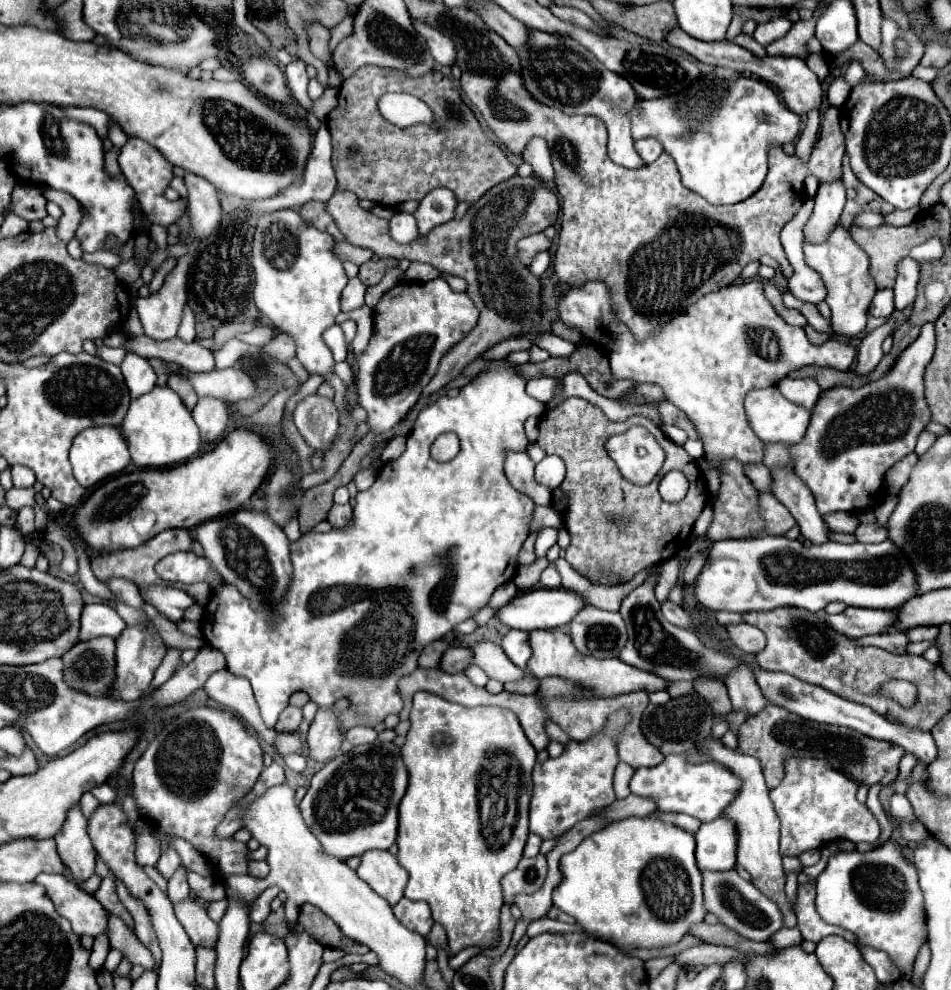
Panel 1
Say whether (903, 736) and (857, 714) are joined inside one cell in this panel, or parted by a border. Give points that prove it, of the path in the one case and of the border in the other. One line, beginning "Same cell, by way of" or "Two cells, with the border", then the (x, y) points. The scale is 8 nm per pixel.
Same cell, by way of (880, 725)

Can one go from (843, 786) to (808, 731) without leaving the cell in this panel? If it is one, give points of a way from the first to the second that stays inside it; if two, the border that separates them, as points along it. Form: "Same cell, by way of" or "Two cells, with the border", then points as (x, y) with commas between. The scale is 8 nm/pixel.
Two cells, with the border (785, 769), (788, 759), (792, 757), (823, 759), (832, 765), (836, 771), (840, 771), (842, 775), (847, 775), (856, 783), (859, 783), (859, 785)

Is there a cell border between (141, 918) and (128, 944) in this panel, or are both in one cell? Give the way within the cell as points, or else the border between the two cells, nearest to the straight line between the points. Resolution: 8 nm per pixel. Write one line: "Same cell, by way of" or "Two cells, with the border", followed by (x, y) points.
Two cells, with the border (133, 931), (138, 941), (143, 943), (144, 947), (147, 947), (152, 952), (155, 959), (153, 970)

